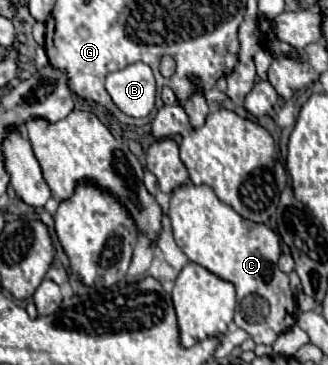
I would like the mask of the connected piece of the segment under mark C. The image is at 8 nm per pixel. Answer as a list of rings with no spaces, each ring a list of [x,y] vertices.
[[[191,182],[171,192],[169,220],[173,226],[175,242],[185,252],[185,256],[191,262],[211,270],[219,278],[233,282],[237,290],[237,302],[251,294],[257,294],[269,302],[267,318],[257,324],[249,324],[241,316],[241,312],[235,312],[235,324],[247,330],[255,344],[273,344],[277,336],[295,322],[295,318],[289,314],[289,310],[295,310],[289,276],[277,266],[281,254],[281,240],[269,226],[247,222],[235,210],[231,210],[231,206],[221,202],[209,186],[195,186]]]

